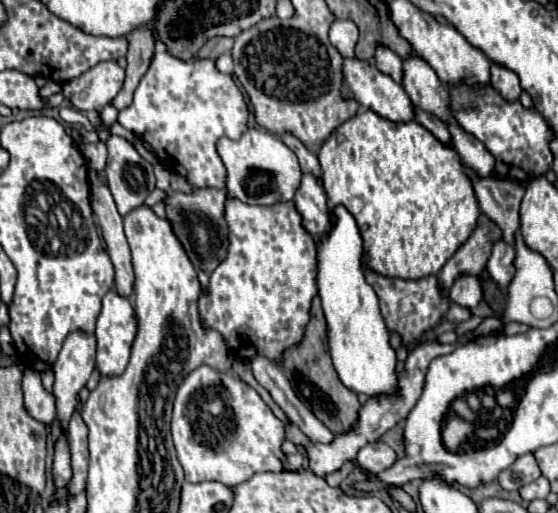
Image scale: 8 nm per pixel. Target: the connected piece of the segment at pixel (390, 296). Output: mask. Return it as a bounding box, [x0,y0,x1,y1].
[366,269,448,347]

